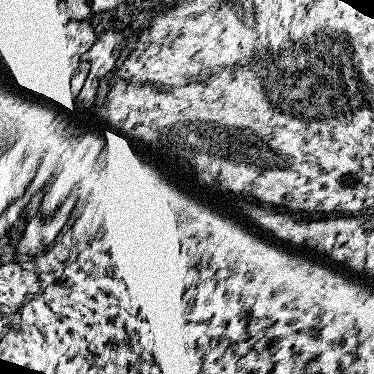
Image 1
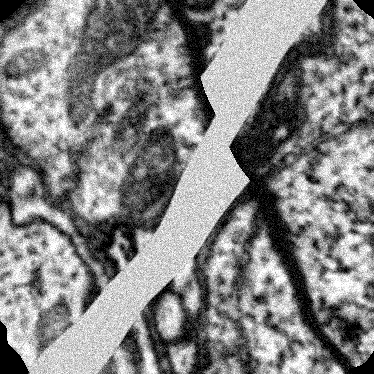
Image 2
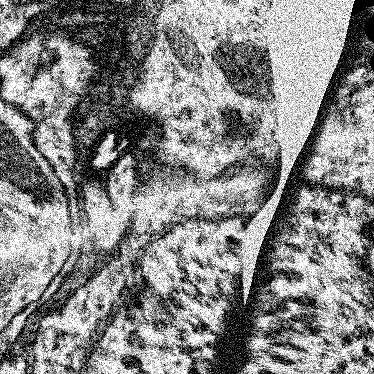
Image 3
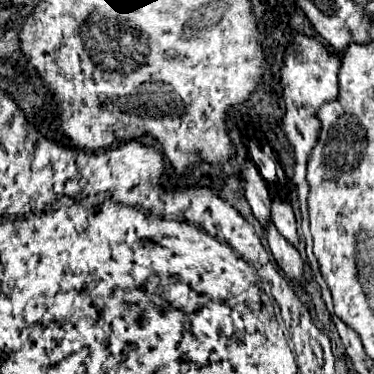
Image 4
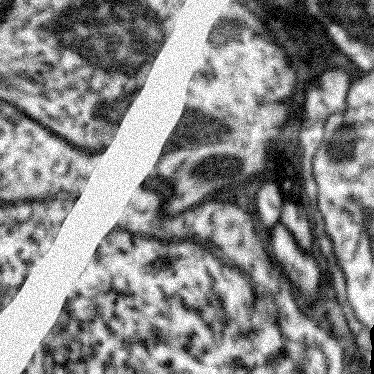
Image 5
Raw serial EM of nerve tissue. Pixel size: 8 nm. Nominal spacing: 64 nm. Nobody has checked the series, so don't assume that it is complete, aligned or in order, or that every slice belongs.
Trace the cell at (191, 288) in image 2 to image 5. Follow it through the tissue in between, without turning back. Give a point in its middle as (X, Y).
(270, 203)

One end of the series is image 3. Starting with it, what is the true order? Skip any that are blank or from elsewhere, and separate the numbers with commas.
3, 4, 5, 1, 2

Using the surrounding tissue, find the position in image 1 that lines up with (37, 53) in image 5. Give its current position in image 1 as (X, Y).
(372, 130)

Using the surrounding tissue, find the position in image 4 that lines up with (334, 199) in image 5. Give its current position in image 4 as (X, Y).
(327, 210)

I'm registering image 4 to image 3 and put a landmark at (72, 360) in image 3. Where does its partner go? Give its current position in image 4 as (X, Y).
(306, 370)

